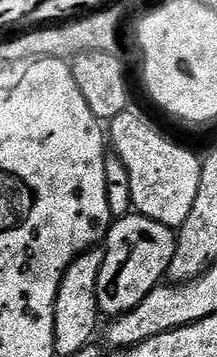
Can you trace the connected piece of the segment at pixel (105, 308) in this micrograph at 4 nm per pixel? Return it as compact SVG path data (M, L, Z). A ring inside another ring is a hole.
M137 212L111 221L104 239L104 264L98 281L98 308L103 315L127 314L169 275L178 239L171 227Z

